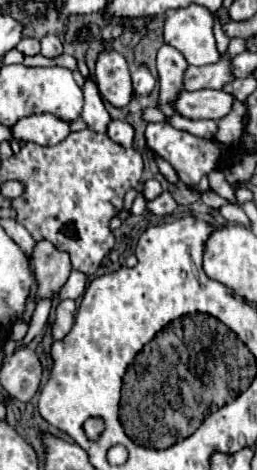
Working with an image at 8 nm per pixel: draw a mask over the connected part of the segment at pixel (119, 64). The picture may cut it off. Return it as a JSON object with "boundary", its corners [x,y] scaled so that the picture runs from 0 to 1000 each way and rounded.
{"boundary":[[[389,113],[374,130],[374,181],[389,202],[444,228],[490,228],[514,211],[514,172],[490,126],[451,113]]]}

